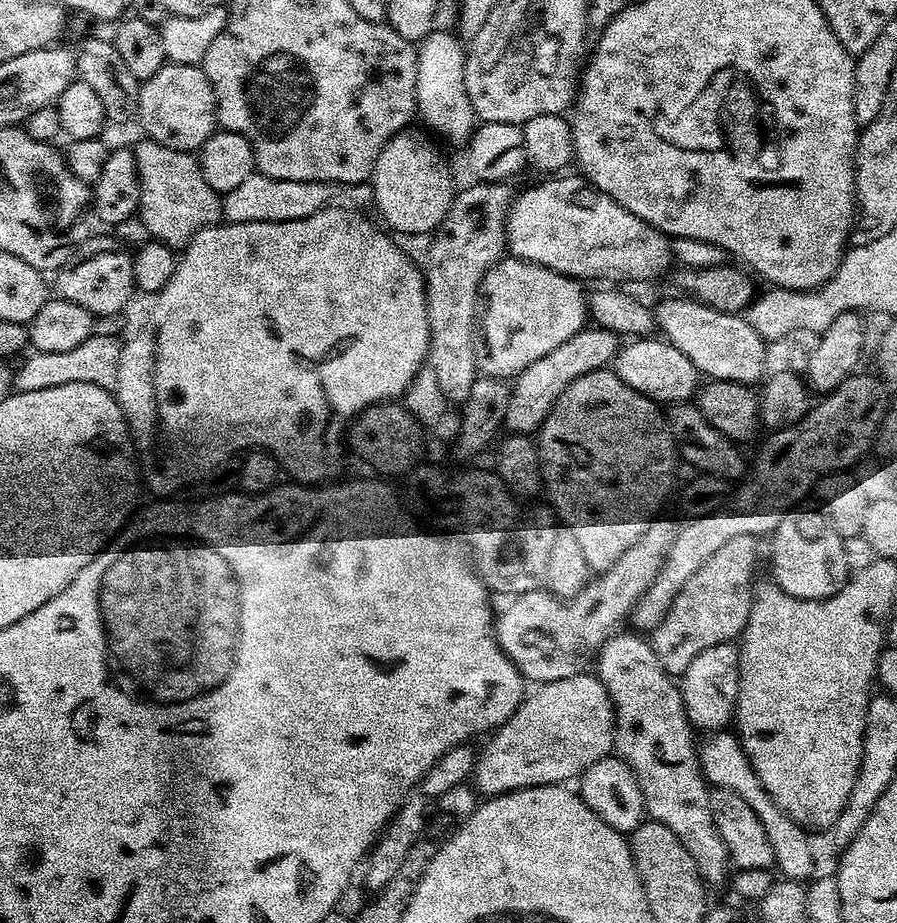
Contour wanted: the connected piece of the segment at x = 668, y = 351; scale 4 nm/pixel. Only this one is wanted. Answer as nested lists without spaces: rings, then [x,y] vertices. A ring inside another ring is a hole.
[[[632,338],[616,354],[614,371],[618,379],[641,396],[648,397],[657,405],[680,404],[697,395],[702,384],[701,373],[696,371],[694,362],[682,354],[674,345],[663,338]],[[701,380],[701,381],[700,381]]]

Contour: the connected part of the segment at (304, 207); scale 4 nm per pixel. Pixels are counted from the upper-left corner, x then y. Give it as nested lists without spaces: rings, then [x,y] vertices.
[[[253,171],[234,190],[223,193],[222,216],[229,224],[242,222],[286,222],[306,218],[314,214],[319,208],[339,206],[353,210],[364,210],[373,203],[371,183],[362,184],[323,184],[322,182],[294,182],[293,180],[279,180],[263,176],[261,172]]]

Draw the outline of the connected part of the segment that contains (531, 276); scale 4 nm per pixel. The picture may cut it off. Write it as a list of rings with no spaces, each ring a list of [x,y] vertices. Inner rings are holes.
[[[504,258],[499,264],[493,265],[484,275],[482,283],[482,316],[488,320],[497,320],[497,324],[483,325],[482,336],[488,339],[492,348],[500,352],[516,352],[520,344],[516,339],[528,340],[524,344],[525,361],[542,358],[542,354],[550,354],[554,346],[569,340],[573,334],[579,332],[586,324],[586,292],[583,292],[579,279],[563,276],[540,264],[532,264],[529,260],[519,258]]]

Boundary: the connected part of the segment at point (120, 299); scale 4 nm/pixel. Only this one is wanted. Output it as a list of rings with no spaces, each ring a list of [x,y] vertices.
[[[89,235],[55,273],[59,299],[69,300],[90,310],[96,318],[112,316],[115,312],[122,311],[134,293],[132,258],[133,253],[115,235]]]

